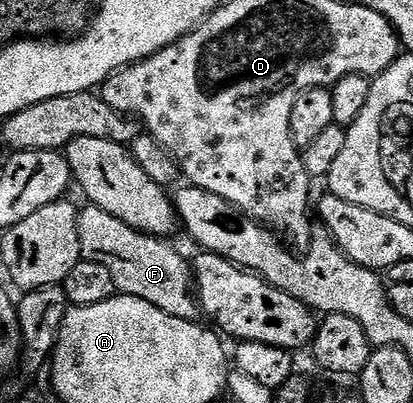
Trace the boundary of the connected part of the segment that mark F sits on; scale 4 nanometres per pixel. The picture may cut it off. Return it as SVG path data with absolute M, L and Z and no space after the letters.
M94 206L86 207L79 208L82 259L101 262L101 266L106 266L109 274L113 274L116 293L153 302L153 306L157 306L157 310L165 310L165 314L198 321L201 309L193 291L192 265L188 261L186 264L182 254L173 245L167 244L171 242L133 230L125 226L121 218L105 214L105 210Z

